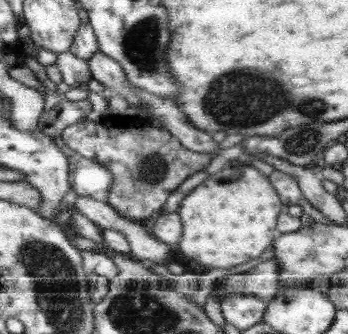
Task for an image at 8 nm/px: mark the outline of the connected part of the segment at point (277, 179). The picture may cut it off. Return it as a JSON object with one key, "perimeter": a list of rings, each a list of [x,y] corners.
{"perimeter":[[[280,170],[273,171],[268,176],[273,190],[277,192],[284,206],[299,204],[302,210],[309,214],[313,223],[327,222],[327,217],[320,213],[304,196],[298,187],[297,181]]]}

